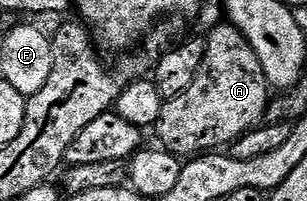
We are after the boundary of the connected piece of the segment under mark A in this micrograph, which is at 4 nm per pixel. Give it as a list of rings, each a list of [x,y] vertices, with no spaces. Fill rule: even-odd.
[[[222,24],[212,33],[206,34],[205,59],[201,59],[197,79],[193,79],[193,83],[189,83],[189,87],[185,87],[181,95],[177,95],[171,101],[164,101],[161,115],[153,127],[153,133],[159,136],[158,144],[180,159],[190,159],[230,146],[231,142],[236,141],[241,135],[256,128],[264,120],[267,112],[269,75],[261,71],[261,63],[242,31],[233,24]]]

